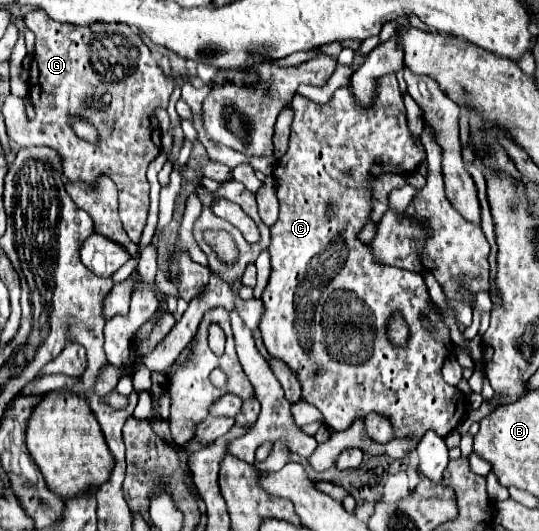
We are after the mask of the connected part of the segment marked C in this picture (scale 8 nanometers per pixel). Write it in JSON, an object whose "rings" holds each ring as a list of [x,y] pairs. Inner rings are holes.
{"rings":[[[396,75],[378,79],[374,99],[366,107],[354,101],[350,85],[338,89],[326,105],[316,105],[298,93],[290,105],[294,107],[290,145],[286,155],[274,165],[280,217],[270,227],[272,241],[268,253],[272,257],[272,275],[262,293],[266,311],[260,323],[264,345],[298,373],[302,399],[312,403],[322,413],[324,423],[334,431],[344,431],[356,417],[376,411],[388,415],[396,437],[416,435],[420,439],[428,429],[446,437],[468,411],[464,393],[448,385],[442,377],[442,365],[452,353],[450,329],[436,315],[432,315],[436,323],[434,331],[422,327],[420,315],[430,307],[430,295],[422,275],[376,261],[372,247],[358,239],[358,233],[370,221],[372,181],[386,173],[412,173],[426,159],[424,145],[408,129],[404,97]],[[396,311],[404,315],[412,333],[404,349],[392,347],[386,339],[386,321]]]}

